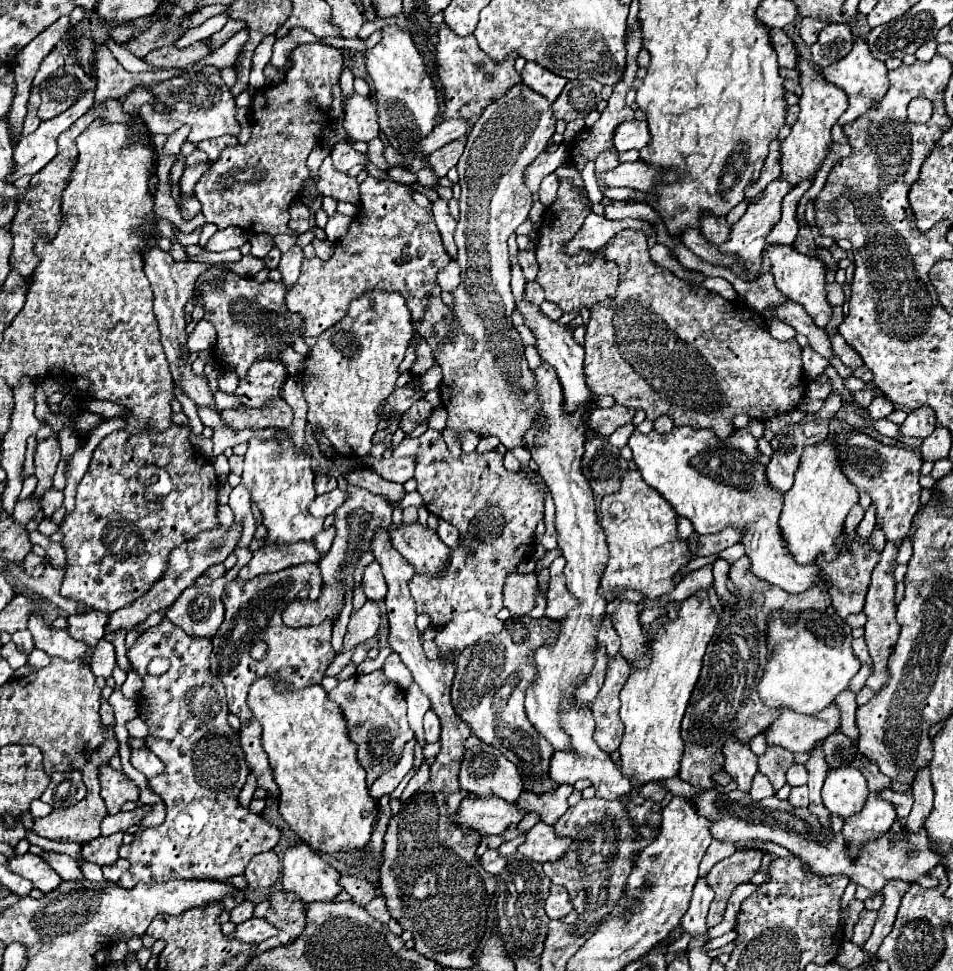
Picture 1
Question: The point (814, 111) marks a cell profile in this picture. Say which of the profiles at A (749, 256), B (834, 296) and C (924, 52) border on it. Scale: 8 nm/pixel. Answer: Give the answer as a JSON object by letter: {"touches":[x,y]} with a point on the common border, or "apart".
{"A":{"touches":[788,180]},"B":"apart","C":"apart"}

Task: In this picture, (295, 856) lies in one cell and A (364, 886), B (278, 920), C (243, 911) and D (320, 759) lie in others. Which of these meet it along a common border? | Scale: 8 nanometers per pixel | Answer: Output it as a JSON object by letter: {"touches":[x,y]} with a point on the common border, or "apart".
{"A":{"touches":[338,883]},"B":{"touches":[295,895]},"C":"apart","D":{"touches":[313,849]}}

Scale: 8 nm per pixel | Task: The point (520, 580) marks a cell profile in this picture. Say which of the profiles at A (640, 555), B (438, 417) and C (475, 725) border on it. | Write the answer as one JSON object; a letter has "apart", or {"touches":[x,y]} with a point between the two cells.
{"A":"apart","B":"apart","C":{"touches":[519,615]}}

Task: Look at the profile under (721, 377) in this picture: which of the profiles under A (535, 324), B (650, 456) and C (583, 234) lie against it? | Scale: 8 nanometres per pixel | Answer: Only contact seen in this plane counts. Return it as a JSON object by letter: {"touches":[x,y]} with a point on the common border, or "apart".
{"A":{"touches":[585,374]},"B":{"touches":[703,428]},"C":{"touches":[619,232]}}

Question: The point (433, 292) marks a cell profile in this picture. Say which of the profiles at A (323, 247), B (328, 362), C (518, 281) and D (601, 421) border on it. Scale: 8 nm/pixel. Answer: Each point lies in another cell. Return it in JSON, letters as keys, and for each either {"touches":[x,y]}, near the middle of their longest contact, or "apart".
{"A":{"touches":[329,258]},"B":{"touches":[371,290]},"C":"apart","D":"apart"}

